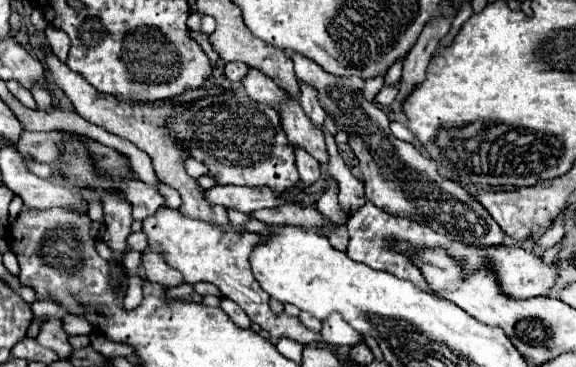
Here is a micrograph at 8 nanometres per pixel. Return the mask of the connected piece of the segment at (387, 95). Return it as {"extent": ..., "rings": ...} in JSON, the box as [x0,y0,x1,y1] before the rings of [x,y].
{"extent":[374,85,398,107],"rings":[[[398,85],[384,87],[384,89],[374,97],[374,103],[378,103],[380,107],[388,107],[388,105],[392,105],[392,101],[394,101],[396,93],[398,93]]]}

